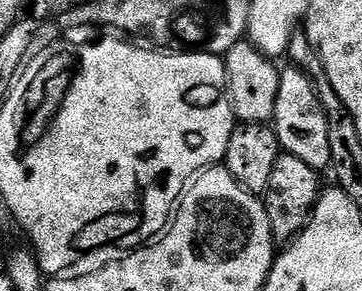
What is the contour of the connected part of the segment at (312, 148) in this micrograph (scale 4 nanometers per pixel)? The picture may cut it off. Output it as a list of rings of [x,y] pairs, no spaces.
[[[287,67],[279,74],[273,128],[282,152],[297,155],[301,163],[309,163],[309,167],[314,169],[330,170],[329,119],[325,115],[325,107],[321,107],[321,99],[317,95],[315,85],[309,75],[305,75],[300,69]]]

